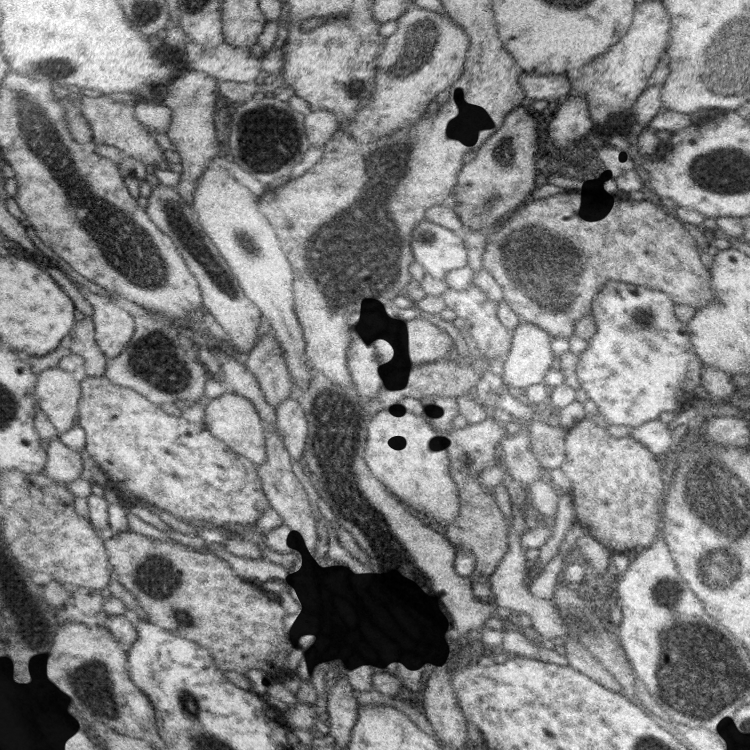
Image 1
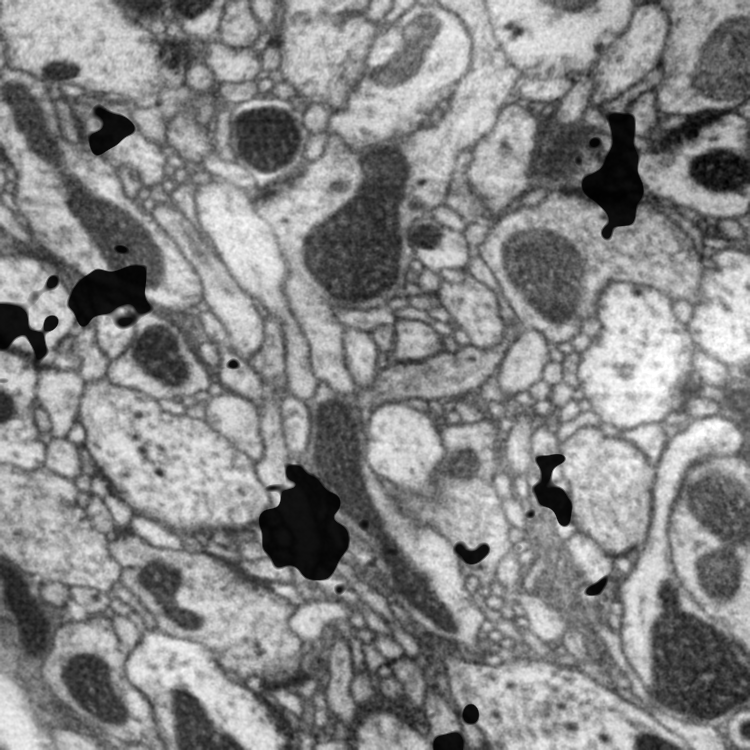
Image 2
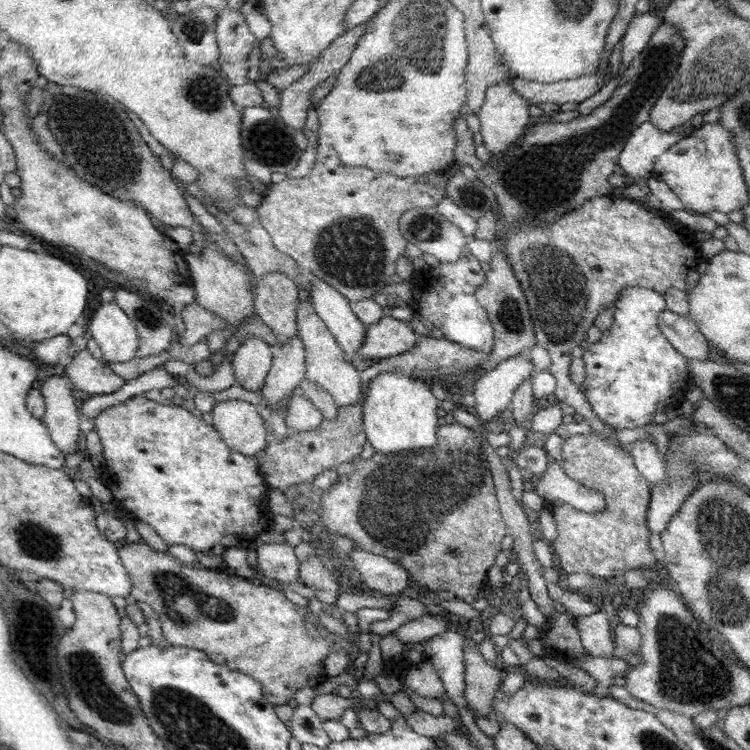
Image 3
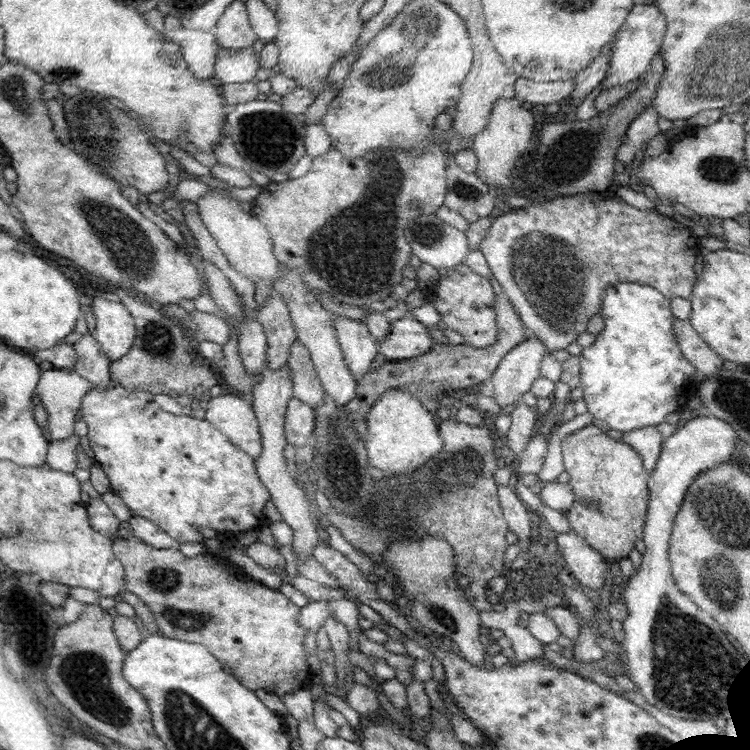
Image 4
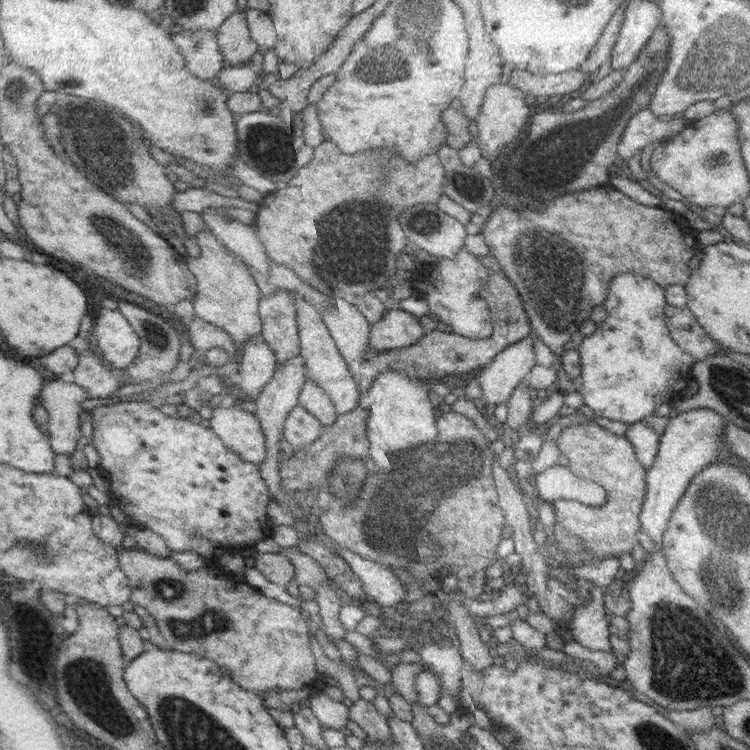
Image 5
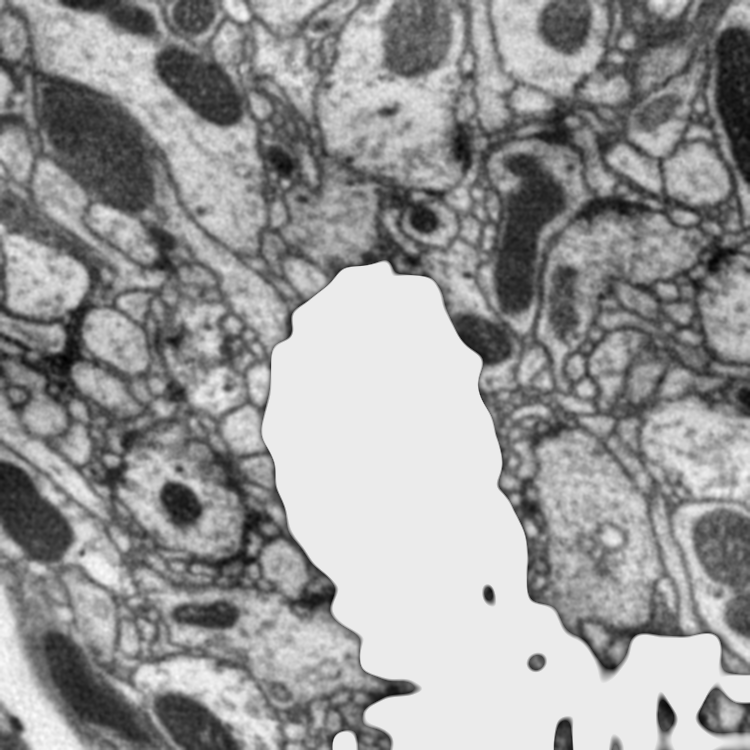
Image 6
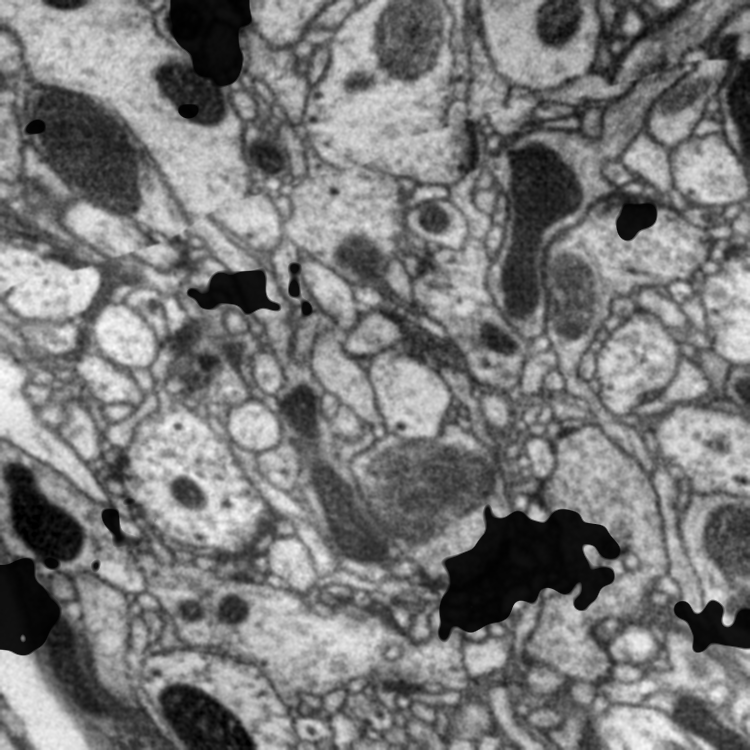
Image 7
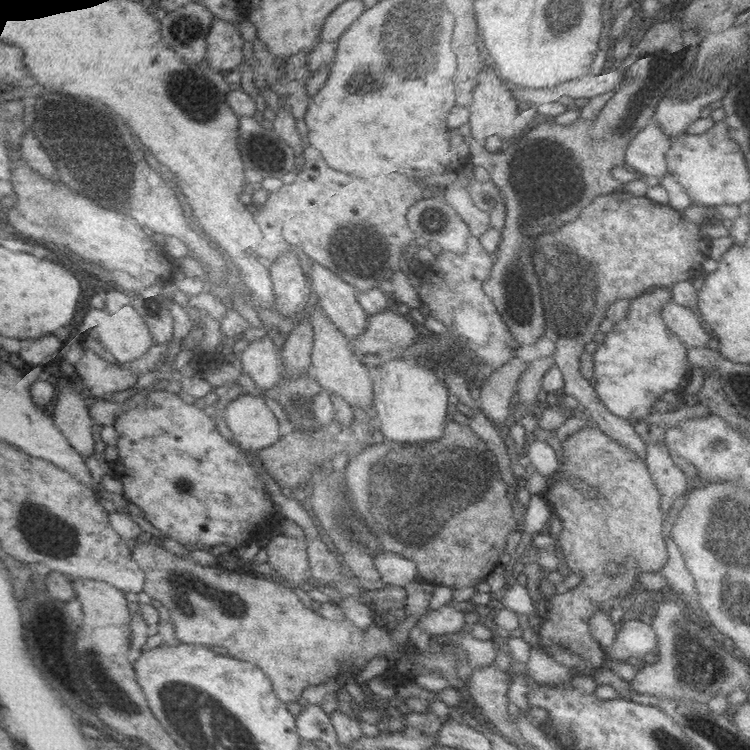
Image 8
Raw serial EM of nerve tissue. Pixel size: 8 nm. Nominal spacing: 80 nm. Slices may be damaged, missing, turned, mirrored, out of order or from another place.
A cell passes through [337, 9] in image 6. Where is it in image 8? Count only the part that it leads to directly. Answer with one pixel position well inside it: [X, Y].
[348, 15]

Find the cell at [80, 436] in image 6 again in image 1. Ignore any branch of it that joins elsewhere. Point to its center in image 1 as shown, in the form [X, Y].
[59, 392]

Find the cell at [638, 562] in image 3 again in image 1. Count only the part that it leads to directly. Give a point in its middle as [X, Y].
[617, 487]

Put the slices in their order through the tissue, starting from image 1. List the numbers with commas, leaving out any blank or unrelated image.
1, 2, 4, 5, 3, 8, 7, 6

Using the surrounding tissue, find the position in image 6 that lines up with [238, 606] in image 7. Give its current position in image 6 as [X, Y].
[228, 609]

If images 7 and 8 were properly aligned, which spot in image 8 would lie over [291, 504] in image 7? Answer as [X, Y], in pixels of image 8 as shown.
[290, 502]

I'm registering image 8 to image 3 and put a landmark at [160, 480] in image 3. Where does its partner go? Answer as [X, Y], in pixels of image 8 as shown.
[169, 475]

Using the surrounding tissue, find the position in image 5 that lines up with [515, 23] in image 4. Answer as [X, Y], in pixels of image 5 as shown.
[513, 14]

